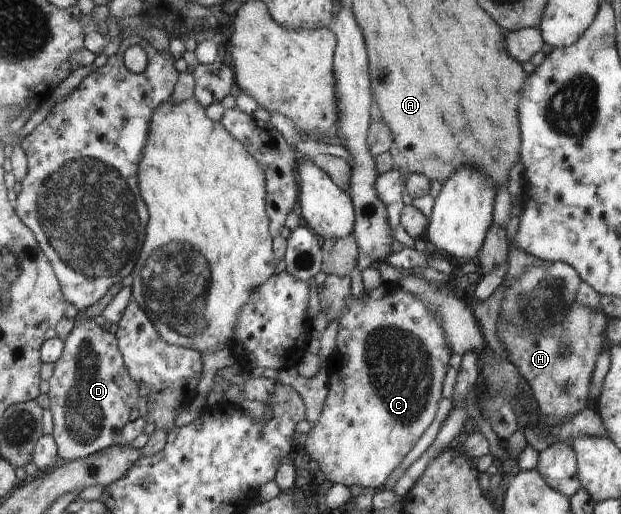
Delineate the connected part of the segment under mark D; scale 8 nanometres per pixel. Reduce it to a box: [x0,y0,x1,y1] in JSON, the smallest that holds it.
[50,310,140,460]

